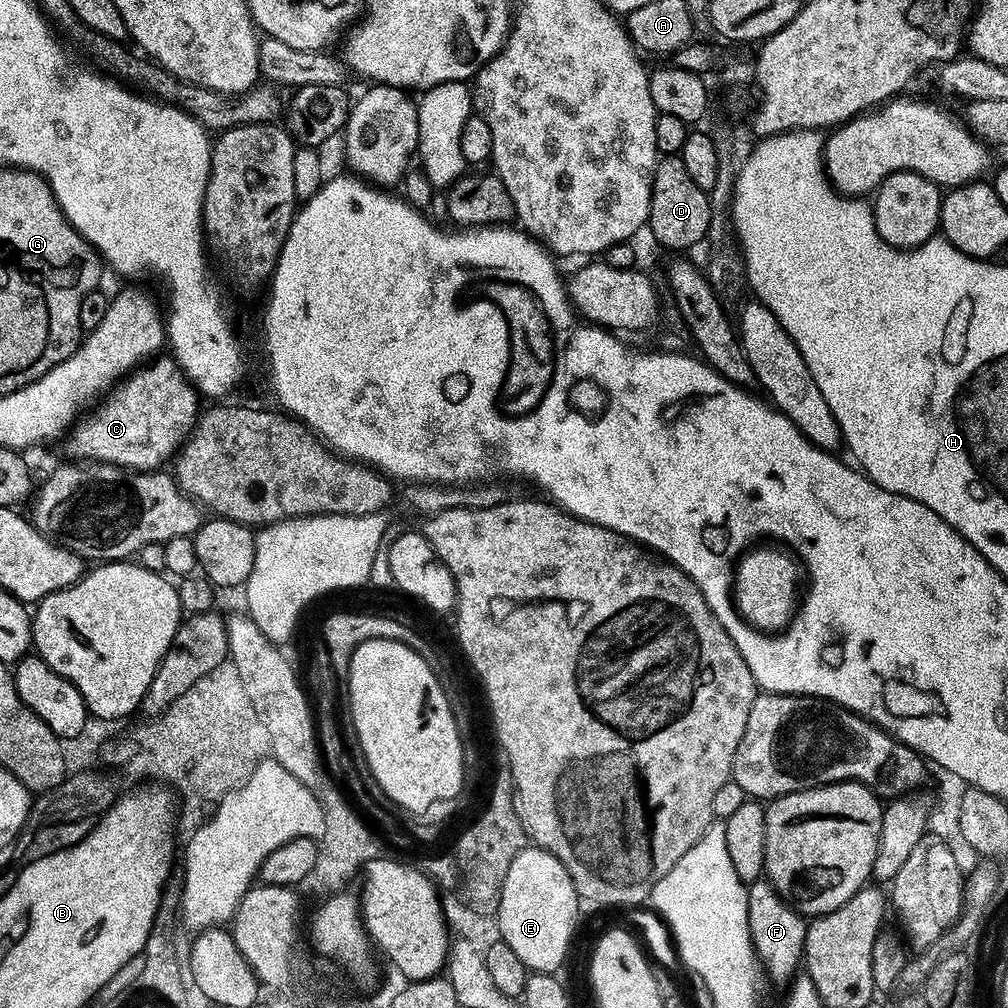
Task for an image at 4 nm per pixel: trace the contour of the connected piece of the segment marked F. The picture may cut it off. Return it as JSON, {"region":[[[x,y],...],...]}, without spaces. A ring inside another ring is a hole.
{"region":[[[767,878],[751,881],[747,890],[748,925],[752,935],[752,948],[760,961],[760,967],[766,973],[767,979],[769,976],[772,980],[791,981],[804,959],[804,939],[808,933],[805,917],[784,903],[784,899],[777,894]]]}

